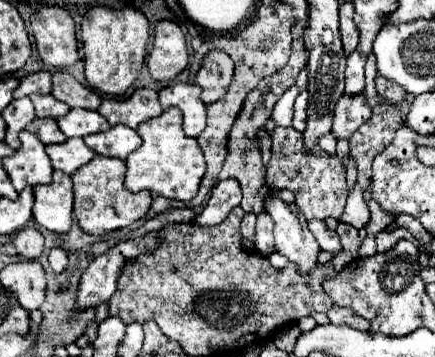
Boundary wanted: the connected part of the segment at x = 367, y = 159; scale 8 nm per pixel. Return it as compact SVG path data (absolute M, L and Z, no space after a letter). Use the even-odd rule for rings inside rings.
M379 103L373 107L369 121L365 121L349 139L351 157L355 159L359 171L359 185L369 187L371 181L371 161L373 157L393 141L395 131L403 125L401 115L395 105Z

